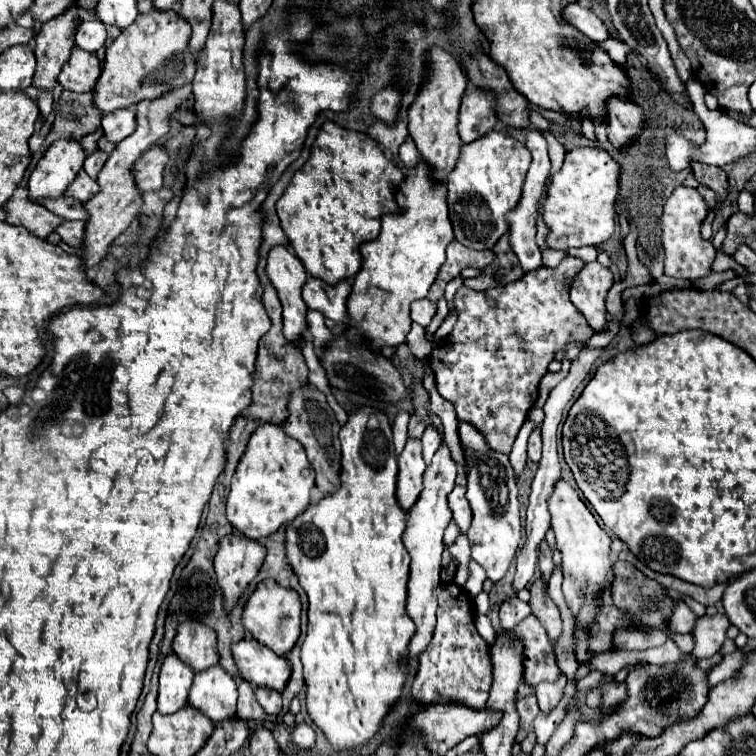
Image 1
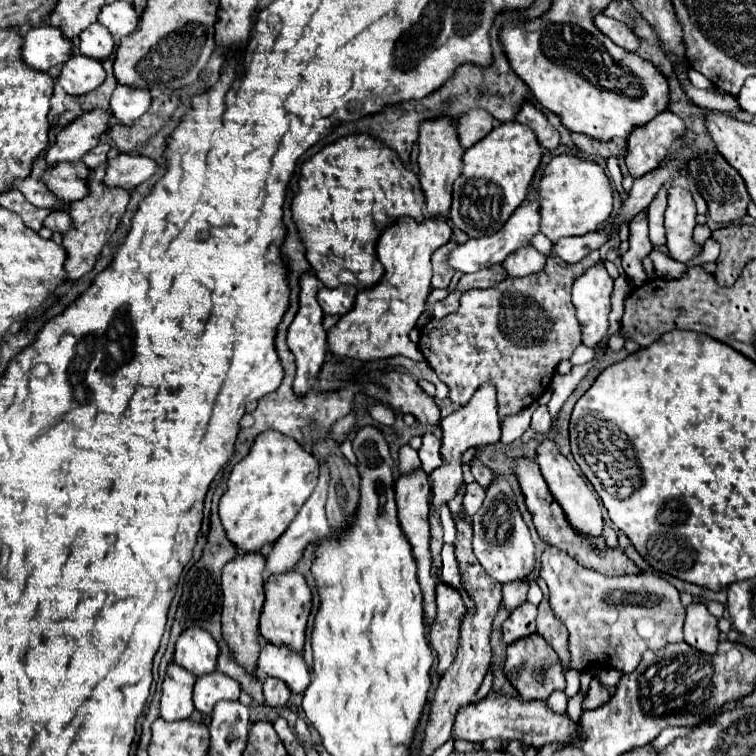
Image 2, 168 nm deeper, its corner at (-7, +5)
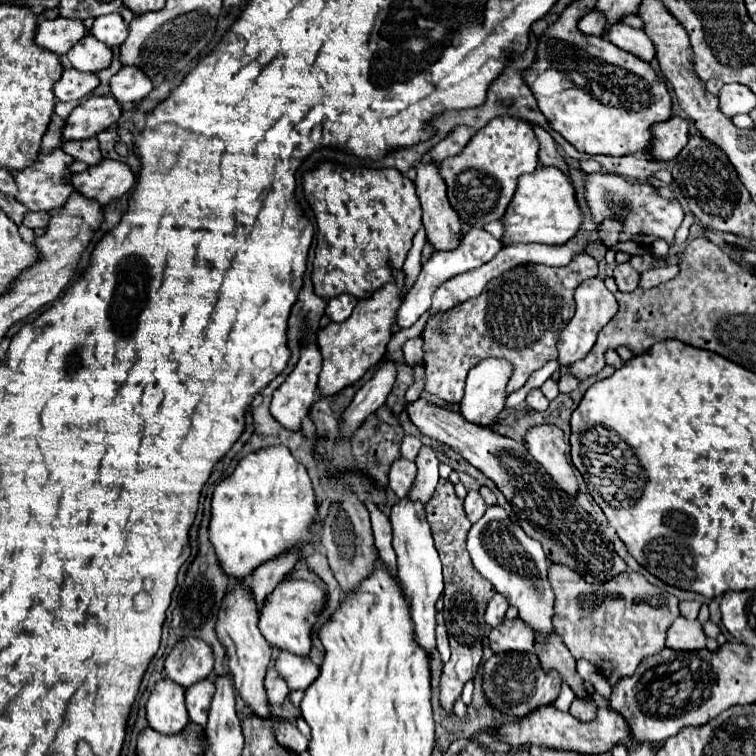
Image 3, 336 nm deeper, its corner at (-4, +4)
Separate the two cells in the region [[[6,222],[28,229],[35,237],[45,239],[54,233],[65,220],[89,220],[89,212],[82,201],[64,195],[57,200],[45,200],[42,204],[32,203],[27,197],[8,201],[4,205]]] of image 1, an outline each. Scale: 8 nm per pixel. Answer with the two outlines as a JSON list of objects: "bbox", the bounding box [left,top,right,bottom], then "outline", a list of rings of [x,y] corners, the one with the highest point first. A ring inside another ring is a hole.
[{"bbox":[42,195,90,222],"outline":[[[68,195],[57,198],[57,200],[45,200],[42,204],[49,208],[52,213],[60,215],[67,221],[81,220],[87,222],[89,220],[90,215],[83,202],[73,197],[68,197]]]},{"bbox":[4,197,65,239],"outline":[[[27,197],[8,201],[4,205],[6,210],[6,222],[14,226],[22,226],[28,229],[35,237],[45,239],[50,233],[54,233],[57,227],[65,224],[65,218],[56,215],[43,206],[32,203]]]}]

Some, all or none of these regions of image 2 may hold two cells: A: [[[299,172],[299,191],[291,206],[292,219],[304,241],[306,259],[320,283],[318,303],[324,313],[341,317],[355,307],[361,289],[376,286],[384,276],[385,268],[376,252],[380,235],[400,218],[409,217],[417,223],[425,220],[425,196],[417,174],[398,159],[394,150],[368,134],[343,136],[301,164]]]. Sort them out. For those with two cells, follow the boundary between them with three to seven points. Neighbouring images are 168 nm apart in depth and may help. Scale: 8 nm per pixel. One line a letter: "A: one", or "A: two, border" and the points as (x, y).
A: two, border (320, 286), (337, 287), (340, 284), (346, 284), (352, 285), (359, 290)

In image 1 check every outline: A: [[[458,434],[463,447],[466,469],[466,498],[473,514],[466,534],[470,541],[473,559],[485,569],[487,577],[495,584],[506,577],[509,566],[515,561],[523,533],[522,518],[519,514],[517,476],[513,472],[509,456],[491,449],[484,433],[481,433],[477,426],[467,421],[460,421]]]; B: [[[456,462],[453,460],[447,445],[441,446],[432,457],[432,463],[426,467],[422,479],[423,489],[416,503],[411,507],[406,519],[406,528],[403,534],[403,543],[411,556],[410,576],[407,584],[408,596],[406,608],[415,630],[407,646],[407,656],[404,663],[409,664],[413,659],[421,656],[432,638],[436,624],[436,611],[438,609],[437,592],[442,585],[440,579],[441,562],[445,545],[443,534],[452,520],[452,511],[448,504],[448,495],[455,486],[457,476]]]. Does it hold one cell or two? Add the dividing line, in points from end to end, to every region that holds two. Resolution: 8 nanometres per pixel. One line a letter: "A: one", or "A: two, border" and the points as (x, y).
A: one
B: one

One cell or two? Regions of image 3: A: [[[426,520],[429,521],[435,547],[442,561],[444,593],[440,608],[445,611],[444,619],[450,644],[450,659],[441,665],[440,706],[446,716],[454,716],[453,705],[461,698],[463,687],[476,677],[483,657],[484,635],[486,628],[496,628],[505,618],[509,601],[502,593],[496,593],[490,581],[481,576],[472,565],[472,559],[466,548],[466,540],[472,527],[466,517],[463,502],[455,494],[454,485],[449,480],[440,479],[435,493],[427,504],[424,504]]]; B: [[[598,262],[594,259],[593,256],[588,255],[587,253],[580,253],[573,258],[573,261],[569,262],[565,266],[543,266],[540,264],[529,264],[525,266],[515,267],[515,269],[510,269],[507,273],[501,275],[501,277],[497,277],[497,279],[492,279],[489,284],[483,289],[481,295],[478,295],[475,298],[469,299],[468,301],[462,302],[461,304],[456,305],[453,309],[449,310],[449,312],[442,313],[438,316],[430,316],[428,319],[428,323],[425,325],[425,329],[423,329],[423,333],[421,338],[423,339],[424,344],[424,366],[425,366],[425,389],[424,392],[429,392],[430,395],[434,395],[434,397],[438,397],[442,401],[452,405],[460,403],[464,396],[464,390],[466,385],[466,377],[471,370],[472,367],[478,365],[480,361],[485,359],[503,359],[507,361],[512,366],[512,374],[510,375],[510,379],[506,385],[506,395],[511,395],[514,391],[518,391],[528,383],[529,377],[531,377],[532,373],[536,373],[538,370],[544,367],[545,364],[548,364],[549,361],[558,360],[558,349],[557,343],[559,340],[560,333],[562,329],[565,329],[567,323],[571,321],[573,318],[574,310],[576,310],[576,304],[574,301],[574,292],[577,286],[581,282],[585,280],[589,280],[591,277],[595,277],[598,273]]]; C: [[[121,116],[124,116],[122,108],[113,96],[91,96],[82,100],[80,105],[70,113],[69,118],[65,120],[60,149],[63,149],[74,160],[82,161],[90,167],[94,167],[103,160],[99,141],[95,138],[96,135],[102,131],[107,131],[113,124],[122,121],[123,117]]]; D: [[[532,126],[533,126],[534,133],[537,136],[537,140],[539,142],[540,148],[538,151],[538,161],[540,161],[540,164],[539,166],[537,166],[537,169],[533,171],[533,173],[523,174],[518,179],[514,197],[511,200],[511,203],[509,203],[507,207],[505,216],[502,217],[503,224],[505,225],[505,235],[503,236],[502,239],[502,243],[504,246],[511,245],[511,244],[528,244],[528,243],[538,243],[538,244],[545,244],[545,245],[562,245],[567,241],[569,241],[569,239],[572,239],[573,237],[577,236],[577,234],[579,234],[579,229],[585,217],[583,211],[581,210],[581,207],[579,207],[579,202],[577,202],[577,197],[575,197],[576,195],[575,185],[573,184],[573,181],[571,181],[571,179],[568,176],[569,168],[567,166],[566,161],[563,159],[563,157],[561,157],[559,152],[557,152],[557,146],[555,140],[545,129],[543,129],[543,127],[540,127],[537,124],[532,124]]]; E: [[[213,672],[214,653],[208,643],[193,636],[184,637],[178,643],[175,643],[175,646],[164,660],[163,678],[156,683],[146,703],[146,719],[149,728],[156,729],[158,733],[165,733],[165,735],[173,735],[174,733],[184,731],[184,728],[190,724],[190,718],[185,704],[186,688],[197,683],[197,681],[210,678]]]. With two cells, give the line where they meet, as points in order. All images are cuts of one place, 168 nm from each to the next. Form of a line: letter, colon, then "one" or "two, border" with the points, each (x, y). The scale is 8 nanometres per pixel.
A: two, border (496, 593), (485, 605), (484, 620), (487, 626)
B: one
C: two, border (94, 137), (66, 140), (62, 144)
D: two, border (540, 164), (560, 168), (568, 174)
E: two, border (163, 675), (165, 674), (185, 688)

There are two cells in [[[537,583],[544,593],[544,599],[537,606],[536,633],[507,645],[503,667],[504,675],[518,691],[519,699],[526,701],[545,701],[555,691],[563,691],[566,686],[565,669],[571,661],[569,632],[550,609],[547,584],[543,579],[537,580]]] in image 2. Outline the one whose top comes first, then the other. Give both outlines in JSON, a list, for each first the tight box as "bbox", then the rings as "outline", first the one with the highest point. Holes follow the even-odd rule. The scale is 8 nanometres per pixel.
[{"bbox":[536,579,571,669],"outline":[[[543,579],[537,580],[544,593],[544,599],[537,606],[536,633],[556,651],[560,665],[567,669],[571,661],[569,651],[569,632],[564,623],[557,619],[549,604],[549,590]]]},{"bbox":[503,633,566,701],"outline":[[[535,633],[507,645],[503,671],[506,679],[518,691],[519,699],[526,701],[545,701],[552,693],[563,691],[566,686],[565,669],[560,665],[556,651]]]}]

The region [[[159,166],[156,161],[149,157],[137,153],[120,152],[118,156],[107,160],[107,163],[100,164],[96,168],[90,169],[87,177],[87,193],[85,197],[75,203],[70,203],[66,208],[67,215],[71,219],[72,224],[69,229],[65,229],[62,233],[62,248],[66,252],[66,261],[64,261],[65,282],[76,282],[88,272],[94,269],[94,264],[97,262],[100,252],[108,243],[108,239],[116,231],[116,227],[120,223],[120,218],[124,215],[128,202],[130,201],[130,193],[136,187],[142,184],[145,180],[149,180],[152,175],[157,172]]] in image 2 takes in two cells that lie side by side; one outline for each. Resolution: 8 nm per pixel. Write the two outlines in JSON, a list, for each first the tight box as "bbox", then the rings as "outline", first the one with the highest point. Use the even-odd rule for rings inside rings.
[{"bbox":[102,152,158,193],"outline":[[[120,152],[112,160],[107,160],[102,182],[105,187],[121,188],[131,193],[145,180],[149,180],[158,168],[156,161],[138,152]]]},{"bbox":[62,163,130,282],"outline":[[[107,163],[100,164],[96,168],[90,169],[87,177],[87,193],[85,197],[75,203],[70,203],[66,208],[67,215],[71,219],[72,224],[69,229],[65,229],[62,233],[62,248],[66,252],[66,261],[64,261],[65,282],[76,282],[88,272],[94,269],[100,252],[108,243],[108,239],[116,231],[116,227],[120,223],[120,218],[124,215],[128,202],[130,201],[130,193],[121,188],[108,188],[103,184],[105,176],[105,167]]]}]

